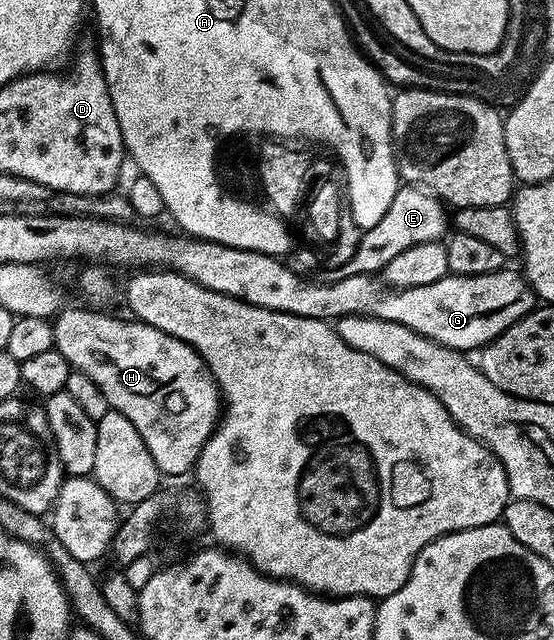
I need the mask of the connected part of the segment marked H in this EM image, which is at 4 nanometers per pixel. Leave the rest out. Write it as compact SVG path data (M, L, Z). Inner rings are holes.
M83 307L60 310L54 316L54 350L59 351L65 361L69 361L72 369L85 373L85 377L89 377L89 381L93 381L93 385L97 385L97 389L105 393L105 401L110 410L133 421L133 429L141 433L145 449L153 453L153 461L164 476L183 475L186 471L188 474L221 418L219 386L215 384L211 371L200 355L185 341L148 323L132 321L130 318L118 319L115 315L106 315L103 312L106 310Z

